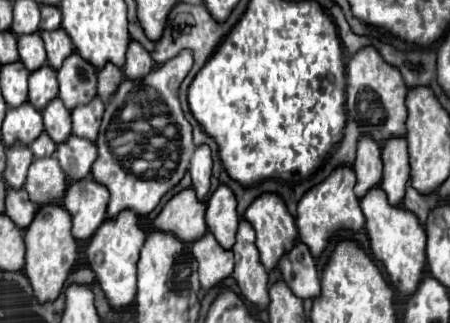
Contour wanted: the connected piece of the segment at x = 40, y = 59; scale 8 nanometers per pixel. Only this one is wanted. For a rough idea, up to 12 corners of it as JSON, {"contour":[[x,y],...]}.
{"contour":[[39,33],[17,37],[19,59],[29,71],[47,63]]}

